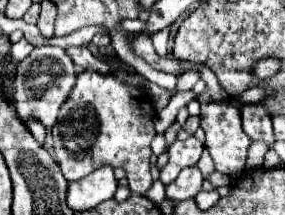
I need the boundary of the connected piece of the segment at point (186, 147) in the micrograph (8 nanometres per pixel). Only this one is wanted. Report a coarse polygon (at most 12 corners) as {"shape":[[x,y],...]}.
{"shape":[[194,136],[168,148],[170,160],[162,168],[164,184],[182,168],[198,162],[204,146]]}

